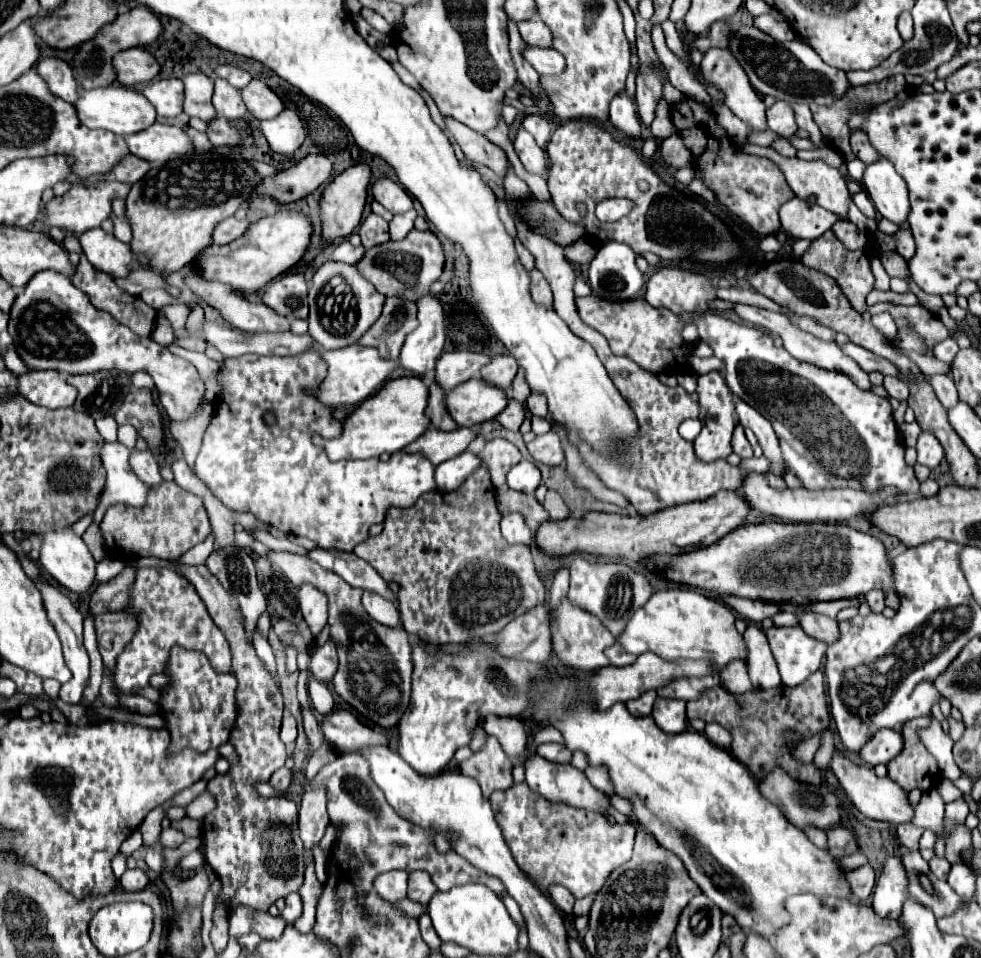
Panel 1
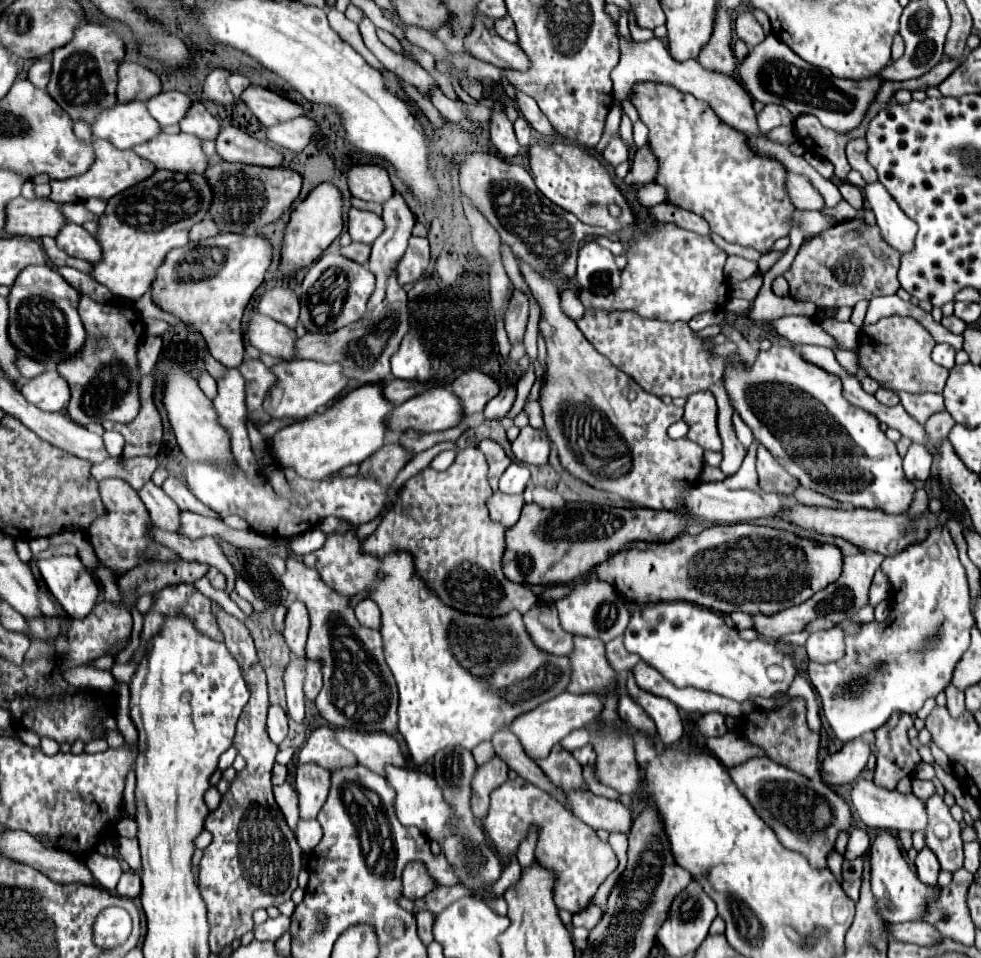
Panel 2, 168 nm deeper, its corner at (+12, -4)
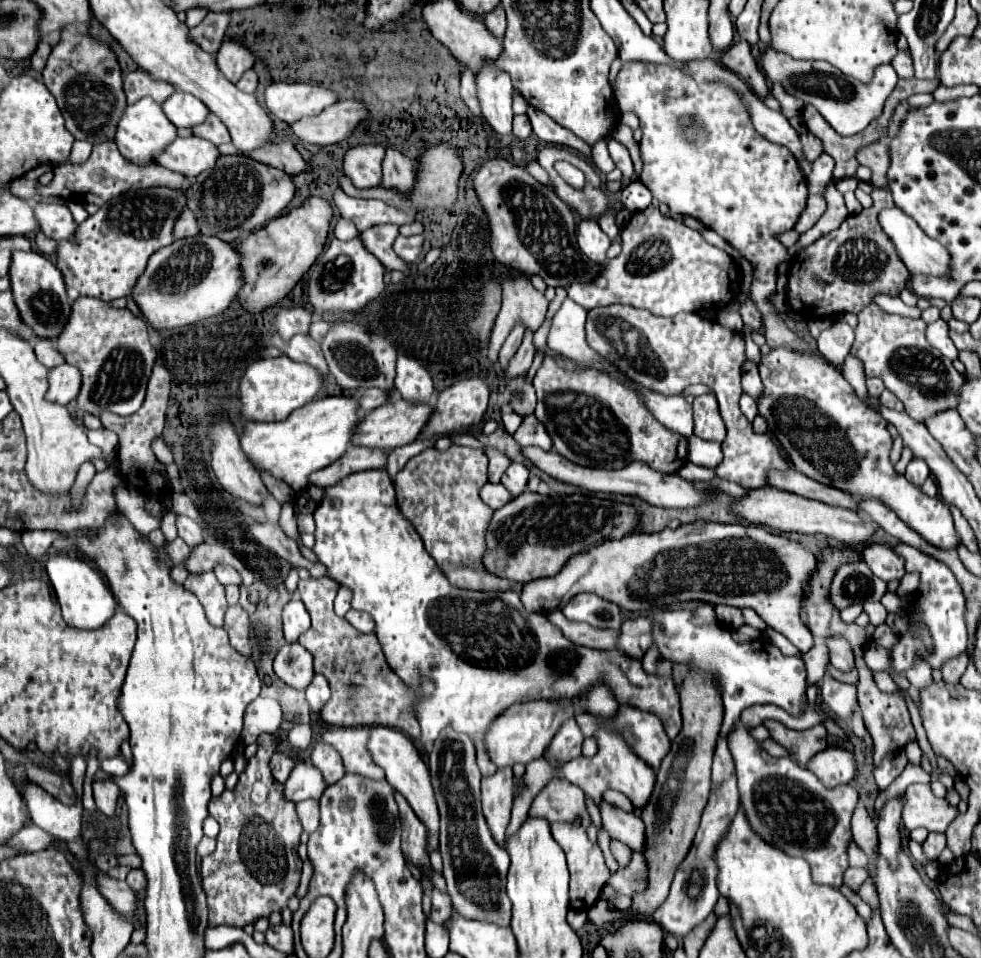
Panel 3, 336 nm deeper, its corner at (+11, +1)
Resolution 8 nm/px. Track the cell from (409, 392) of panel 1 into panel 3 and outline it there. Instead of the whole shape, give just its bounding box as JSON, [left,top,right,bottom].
[239,397,361,491]

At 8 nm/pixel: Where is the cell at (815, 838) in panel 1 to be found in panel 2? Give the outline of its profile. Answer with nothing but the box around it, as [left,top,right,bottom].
[827,850,844,884]

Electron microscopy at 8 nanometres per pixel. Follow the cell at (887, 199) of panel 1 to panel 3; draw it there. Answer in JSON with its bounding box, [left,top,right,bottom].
[879,209,951,275]

